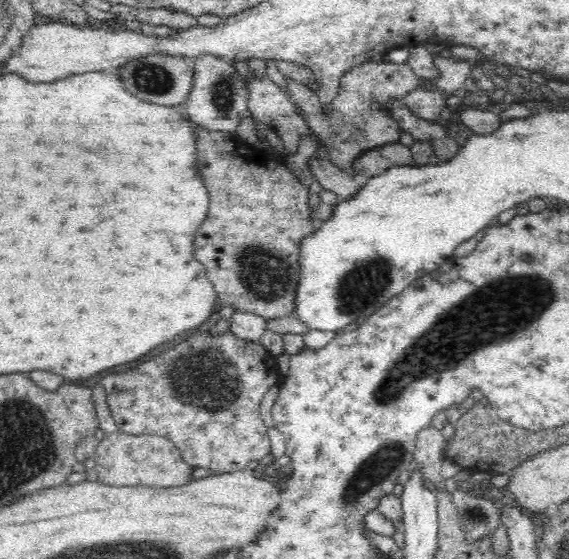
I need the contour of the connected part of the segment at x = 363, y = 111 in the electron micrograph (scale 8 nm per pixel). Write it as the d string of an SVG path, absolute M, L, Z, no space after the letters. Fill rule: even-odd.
M438 54L434 56L434 64L440 72L440 77L430 81L417 77L406 63L394 64L382 59L363 62L345 72L340 80L337 98L327 106L320 104L316 92L291 77L286 80L287 90L293 103L299 107L307 128L311 129L313 140L329 151L330 162L344 171L351 171L353 162L365 149L399 141L401 125L395 117L391 117L391 111L385 107L387 102L404 100L409 92L416 89L439 91L446 99L453 92L471 85L471 68L464 60L455 62Z

